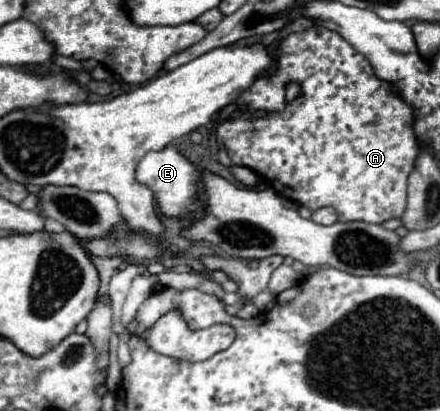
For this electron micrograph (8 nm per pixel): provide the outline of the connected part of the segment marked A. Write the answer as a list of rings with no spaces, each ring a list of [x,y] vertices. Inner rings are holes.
[[[312,26],[304,32],[290,34],[282,40],[278,54],[280,74],[276,72],[268,78],[258,78],[252,88],[238,98],[238,104],[250,110],[268,110],[270,116],[260,120],[226,120],[216,130],[216,136],[224,142],[232,162],[262,174],[280,196],[290,198],[312,212],[330,206],[344,222],[364,220],[370,224],[400,218],[406,204],[406,182],[420,152],[412,130],[412,108],[390,84],[378,80],[370,62],[334,30]],[[294,80],[302,84],[302,96],[286,104],[284,86]]]

